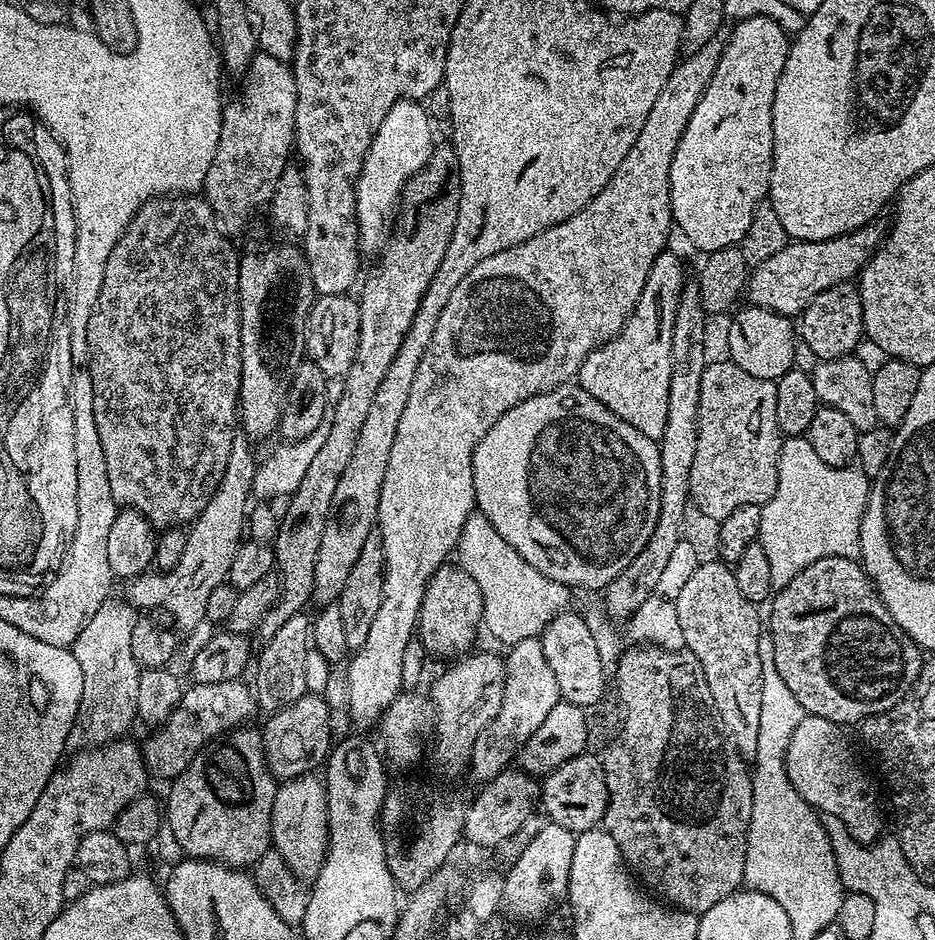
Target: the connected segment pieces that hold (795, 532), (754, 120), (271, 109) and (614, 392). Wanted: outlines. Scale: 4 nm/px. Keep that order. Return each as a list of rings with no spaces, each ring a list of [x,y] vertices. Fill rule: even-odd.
[[[804,436],[787,437],[780,445],[778,486],[760,509],[758,543],[770,562],[773,589],[786,586],[810,562],[827,556],[859,557],[860,523],[866,510],[870,478],[859,466],[826,466]]]
[[[751,16],[739,21],[735,25],[736,29],[728,32],[728,41],[724,44],[722,58],[718,58],[718,70],[714,70],[714,78],[706,86],[698,106],[694,106],[694,114],[690,114],[690,122],[678,142],[678,150],[674,150],[672,161],[670,162],[670,206],[672,207],[673,225],[693,244],[696,248],[701,248],[701,253],[707,254],[714,250],[723,248],[735,248],[743,240],[746,230],[750,230],[750,218],[754,218],[754,210],[765,203],[768,194],[768,183],[770,182],[770,170],[772,169],[772,147],[774,146],[774,130],[772,129],[772,99],[778,78],[784,72],[786,66],[786,54],[790,43],[789,33],[778,26],[776,20],[771,20],[765,16]]]
[[[257,51],[241,80],[244,81],[240,84],[240,93],[229,104],[227,101],[223,105],[222,130],[214,162],[210,162],[210,170],[202,189],[204,199],[214,210],[221,228],[228,234],[242,231],[247,226],[248,219],[272,199],[274,186],[278,186],[278,178],[282,178],[282,170],[289,167],[288,155],[293,155],[296,138],[296,83],[291,67],[283,60],[270,58],[270,54]]]
[[[671,250],[654,258],[646,286],[620,333],[613,340],[596,348],[582,362],[578,383],[602,406],[606,406],[622,422],[630,422],[634,430],[646,438],[659,441],[666,427],[666,409],[670,399],[670,330],[674,330],[674,314],[682,294],[686,277],[684,264]]]

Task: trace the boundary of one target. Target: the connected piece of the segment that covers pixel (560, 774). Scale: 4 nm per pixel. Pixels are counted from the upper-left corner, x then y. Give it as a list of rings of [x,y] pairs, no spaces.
[[[581,754],[567,760],[561,767],[553,768],[542,780],[542,789],[538,798],[541,807],[546,812],[546,818],[558,826],[562,826],[579,834],[597,827],[604,819],[605,808],[608,805],[606,778],[600,780],[604,768],[596,768],[595,755]]]

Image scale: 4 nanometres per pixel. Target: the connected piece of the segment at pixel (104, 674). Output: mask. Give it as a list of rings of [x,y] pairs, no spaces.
[[[111,596],[98,608],[98,613],[90,618],[90,622],[80,634],[75,642],[70,646],[72,653],[78,661],[78,666],[82,669],[82,701],[78,706],[78,714],[71,726],[68,735],[68,745],[71,749],[81,750],[105,745],[126,734],[130,724],[137,719],[136,710],[138,702],[138,678],[141,667],[134,658],[131,647],[131,633],[134,625],[138,621],[137,609],[133,608],[125,599],[118,599],[118,596]]]

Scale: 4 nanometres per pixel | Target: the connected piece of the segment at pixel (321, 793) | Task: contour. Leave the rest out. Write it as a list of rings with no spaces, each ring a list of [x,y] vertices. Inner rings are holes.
[[[307,774],[283,781],[276,789],[272,811],[272,848],[286,858],[286,862],[301,880],[311,882],[322,870],[328,853],[328,789],[316,774]]]

